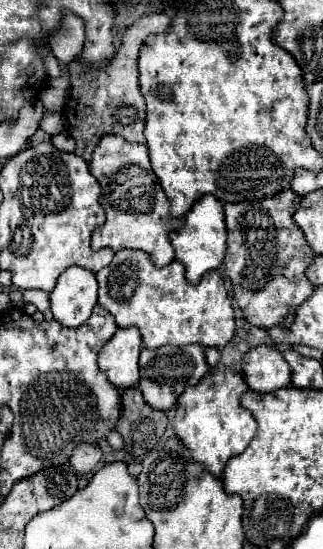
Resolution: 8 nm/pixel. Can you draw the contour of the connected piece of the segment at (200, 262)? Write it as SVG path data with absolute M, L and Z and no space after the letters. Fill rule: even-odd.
M206 194L206 198L200 198L192 210L186 216L186 226L182 226L180 232L172 232L172 246L176 250L176 260L180 260L186 266L186 278L190 284L200 282L202 274L208 270L220 268L226 256L226 220L224 220L224 204L218 202L212 194Z

